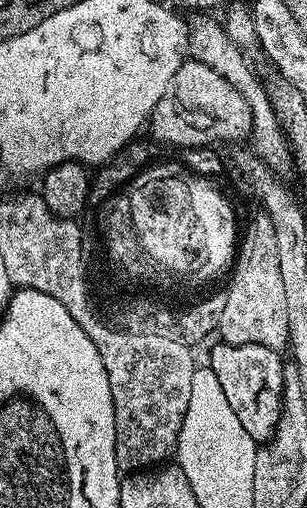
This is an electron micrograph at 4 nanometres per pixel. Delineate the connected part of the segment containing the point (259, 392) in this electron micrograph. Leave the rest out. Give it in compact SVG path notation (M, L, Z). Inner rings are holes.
M217 342L209 352L209 367L223 386L223 395L231 410L239 418L243 430L258 442L266 442L273 436L281 414L281 399L284 394L284 370L286 361L281 361L282 353L275 348L258 344L227 344Z

